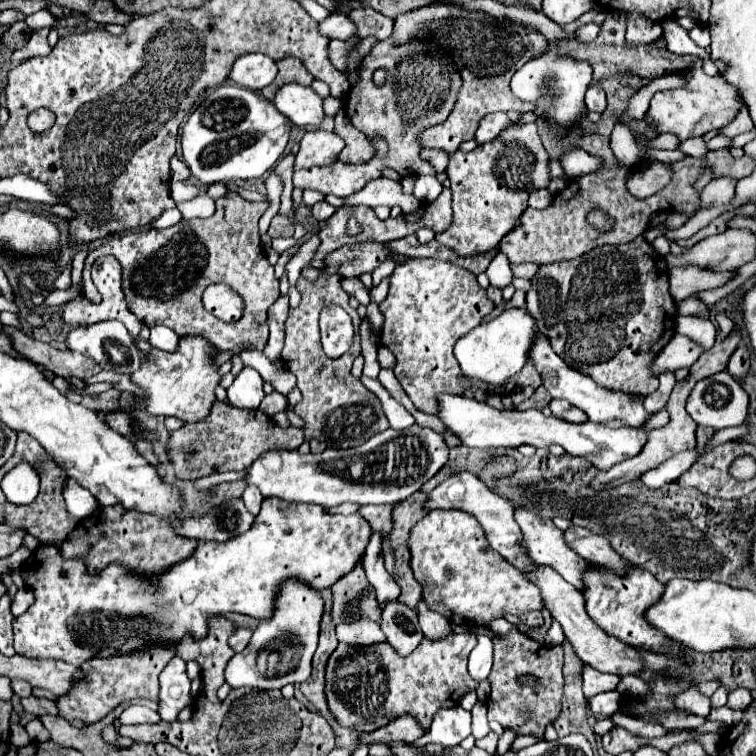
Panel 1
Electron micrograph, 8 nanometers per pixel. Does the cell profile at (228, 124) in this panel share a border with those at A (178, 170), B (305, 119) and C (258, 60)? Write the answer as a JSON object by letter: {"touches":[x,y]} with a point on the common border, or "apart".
{"A":{"touches":[187,167]},"B":{"touches":[283,113]},"C":{"touches":[243,86]}}

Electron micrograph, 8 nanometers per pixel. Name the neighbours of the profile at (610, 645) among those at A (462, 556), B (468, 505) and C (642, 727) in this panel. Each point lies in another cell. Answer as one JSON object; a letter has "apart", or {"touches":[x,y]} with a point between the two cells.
{"A":{"touches":[537,587]},"B":{"touches":[532,571]},"C":"apart"}

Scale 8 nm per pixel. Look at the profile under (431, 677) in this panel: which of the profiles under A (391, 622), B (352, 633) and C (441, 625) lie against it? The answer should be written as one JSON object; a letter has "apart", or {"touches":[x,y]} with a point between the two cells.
{"A":{"touches":[400,653]},"B":{"touches":[361,644]},"C":{"touches":[439,638]}}

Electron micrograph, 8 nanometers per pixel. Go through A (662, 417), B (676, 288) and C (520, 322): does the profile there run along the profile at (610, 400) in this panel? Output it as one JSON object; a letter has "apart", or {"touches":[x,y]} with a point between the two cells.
{"A":{"touches":[647,420]},"B":"apart","C":{"touches":[532,346]}}

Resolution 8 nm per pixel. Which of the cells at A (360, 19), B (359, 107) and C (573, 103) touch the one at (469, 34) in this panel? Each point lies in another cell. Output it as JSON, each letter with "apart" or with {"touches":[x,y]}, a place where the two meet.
{"A":{"touches":[393,27]},"B":{"touches":[456,99]},"C":{"touches":[517,70]}}

